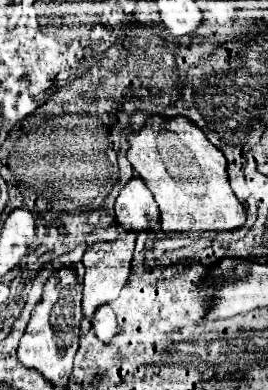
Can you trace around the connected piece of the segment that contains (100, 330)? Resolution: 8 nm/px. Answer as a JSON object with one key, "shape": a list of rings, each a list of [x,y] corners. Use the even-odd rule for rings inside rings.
{"shape":[[[100,305],[100,309],[96,311],[96,317],[92,317],[92,329],[96,337],[102,341],[110,341],[118,333],[116,315],[108,305]]]}

